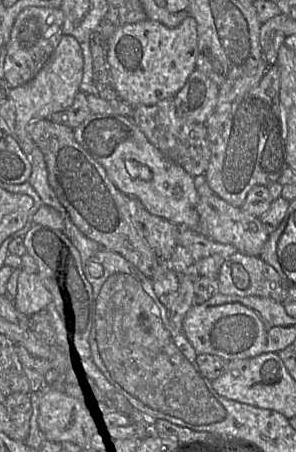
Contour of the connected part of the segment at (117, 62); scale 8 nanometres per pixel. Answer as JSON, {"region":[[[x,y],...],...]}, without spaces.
{"region":[[[186,18],[175,28],[146,19],[118,28],[108,39],[107,61],[121,100],[132,107],[154,105],[174,98],[196,69],[199,54],[197,23]]]}

